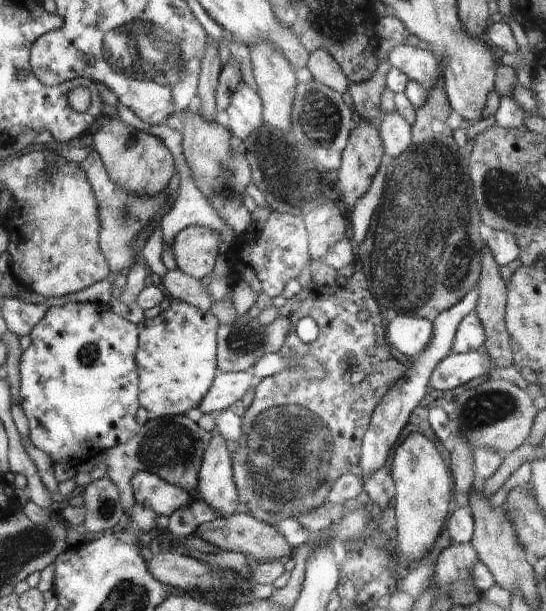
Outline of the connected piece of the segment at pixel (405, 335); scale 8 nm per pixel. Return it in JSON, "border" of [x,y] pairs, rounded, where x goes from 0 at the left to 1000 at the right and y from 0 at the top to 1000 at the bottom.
{"border":[[[729,516],[707,538],[714,568],[747,584],[769,584],[791,555],[793,529],[775,520]]]}

